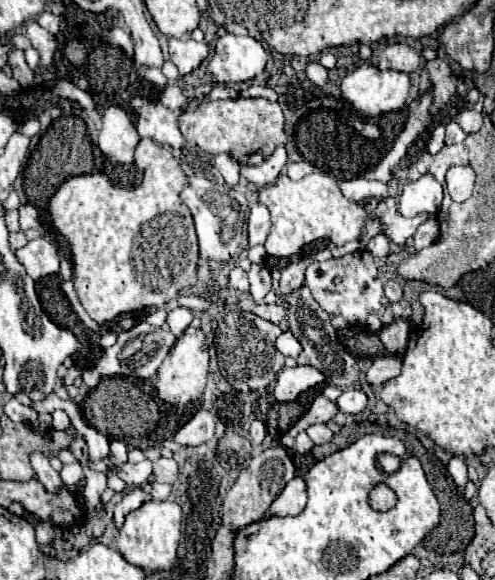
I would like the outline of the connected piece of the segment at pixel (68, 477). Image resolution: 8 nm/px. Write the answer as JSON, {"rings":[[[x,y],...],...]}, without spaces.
{"rings":[[[69,463],[69,465],[63,465],[63,469],[61,469],[61,479],[69,489],[75,489],[77,481],[81,481],[83,477],[85,475],[83,475],[83,469],[79,463]]]}

